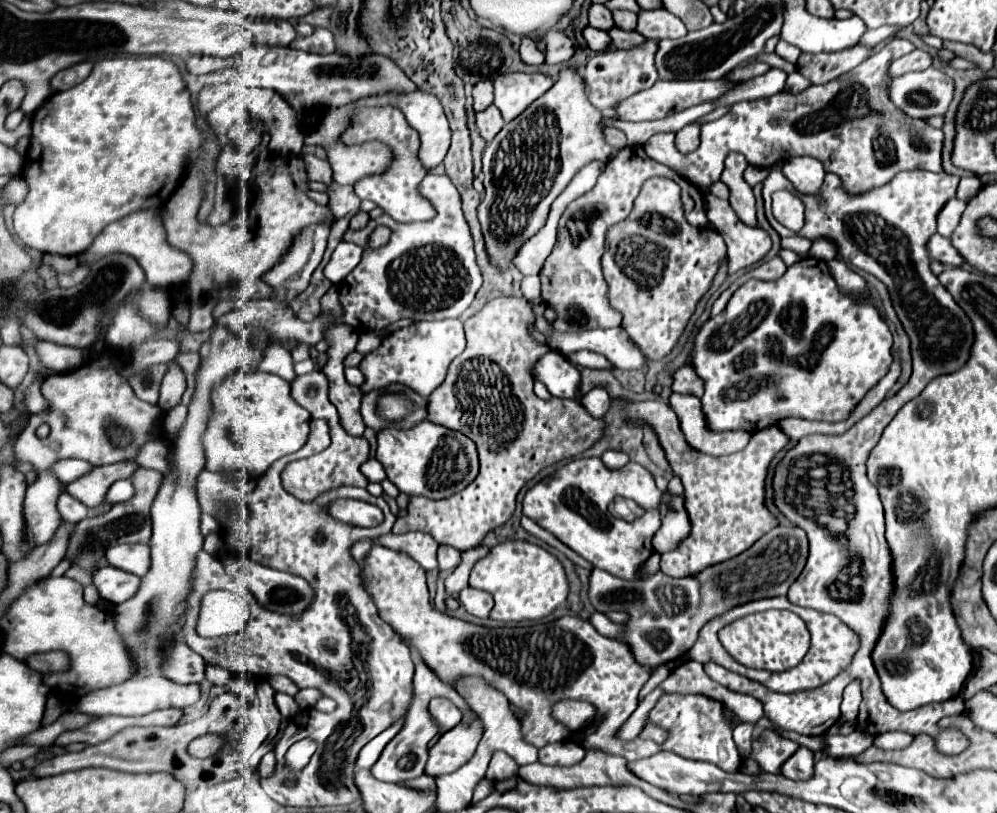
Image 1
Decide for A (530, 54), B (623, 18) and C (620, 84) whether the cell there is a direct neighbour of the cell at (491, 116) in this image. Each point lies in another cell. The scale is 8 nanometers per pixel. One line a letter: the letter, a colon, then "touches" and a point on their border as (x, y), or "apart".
A: apart
B: apart
C: apart

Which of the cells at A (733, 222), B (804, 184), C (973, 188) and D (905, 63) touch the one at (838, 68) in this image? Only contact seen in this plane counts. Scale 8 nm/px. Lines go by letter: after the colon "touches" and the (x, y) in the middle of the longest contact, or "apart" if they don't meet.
A: apart
B: apart
C: apart
D: apart

